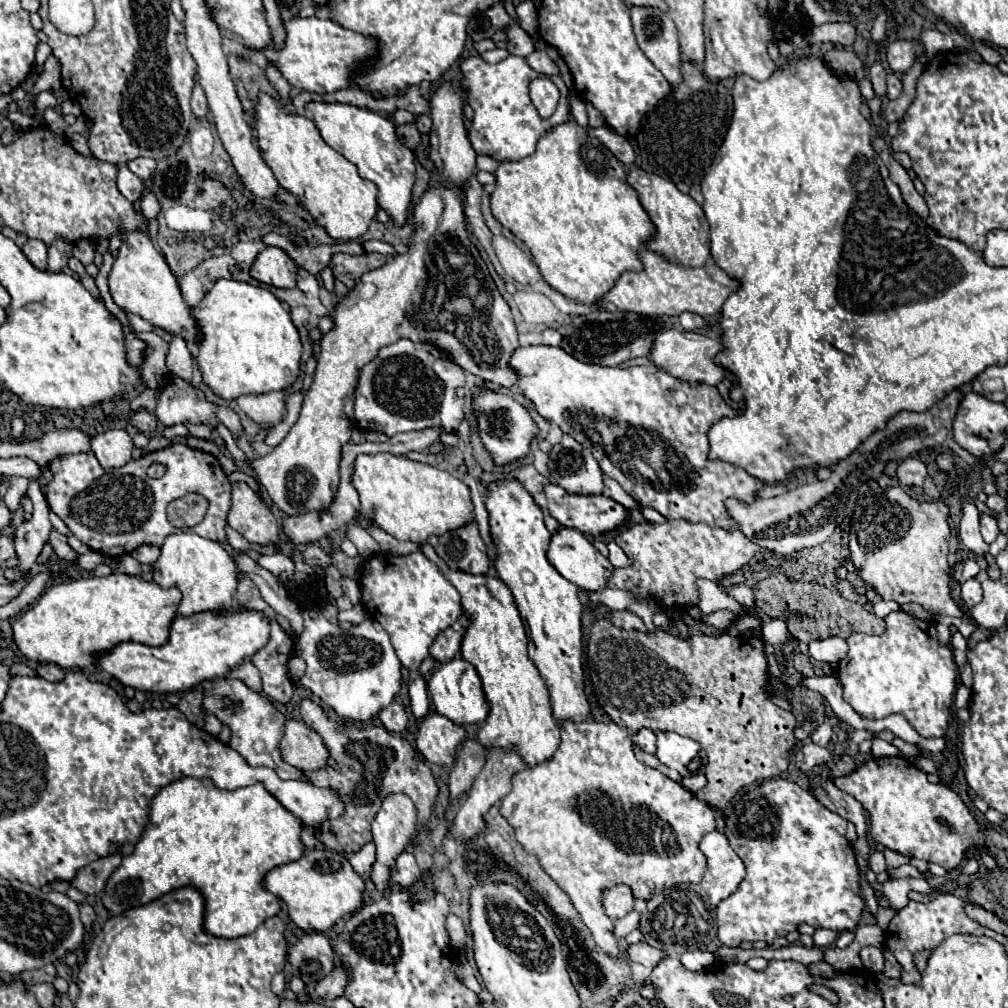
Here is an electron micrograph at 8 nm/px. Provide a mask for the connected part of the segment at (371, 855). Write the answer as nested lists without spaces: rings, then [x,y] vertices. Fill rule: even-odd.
[[[370,840],[370,842],[366,842],[366,844],[360,848],[360,852],[356,852],[356,854],[350,858],[350,864],[354,866],[354,870],[356,870],[358,874],[366,874],[366,872],[370,872],[374,860],[376,860],[376,846],[374,846],[374,842]]]

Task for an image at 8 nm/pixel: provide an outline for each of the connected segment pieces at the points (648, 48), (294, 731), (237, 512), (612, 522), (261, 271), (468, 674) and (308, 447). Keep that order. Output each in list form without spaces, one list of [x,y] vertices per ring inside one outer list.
[[[630,6],[630,14],[640,50],[664,74],[664,78],[676,86],[682,80],[682,54],[674,22],[658,8]]]
[[[286,720],[280,740],[282,760],[300,770],[318,770],[326,764],[328,750],[320,736],[300,720]]]
[[[232,484],[232,508],[228,524],[248,542],[268,544],[280,536],[276,518],[246,484]]]
[[[546,484],[544,486],[544,494],[546,494],[546,508],[550,512],[550,516],[554,516],[562,526],[568,528],[576,528],[580,532],[584,532],[586,536],[600,536],[602,532],[614,530],[616,526],[620,526],[628,512],[624,506],[620,506],[618,502],[614,502],[612,498],[604,496],[604,494],[596,494],[596,496],[576,496],[576,494],[568,494],[564,492],[564,488],[560,488],[558,484]]]
[[[266,246],[258,256],[250,270],[252,278],[262,284],[270,284],[276,288],[294,288],[296,286],[296,264],[294,260],[280,248]]]
[[[454,658],[442,664],[428,680],[428,692],[432,696],[438,714],[450,718],[454,724],[474,724],[488,716],[488,702],[482,692],[482,682],[476,668],[464,658]]]
[[[442,84],[430,102],[430,160],[436,166],[438,178],[424,192],[420,202],[414,206],[414,236],[406,254],[396,254],[382,268],[372,270],[360,278],[360,282],[338,302],[338,306],[328,314],[336,324],[324,334],[320,342],[320,358],[312,388],[304,396],[302,412],[298,422],[292,426],[288,436],[278,444],[266,458],[248,460],[260,486],[268,492],[274,506],[278,506],[288,516],[298,516],[304,512],[324,512],[334,502],[338,492],[338,462],[340,448],[350,442],[352,434],[352,388],[356,386],[356,376],[360,368],[374,360],[378,350],[398,338],[408,338],[412,342],[424,342],[438,346],[466,372],[482,378],[484,382],[494,382],[500,386],[514,386],[516,374],[508,368],[508,356],[520,346],[516,338],[516,326],[512,320],[510,306],[498,292],[484,260],[480,258],[474,242],[466,230],[464,214],[464,190],[470,176],[476,172],[476,152],[466,136],[462,122],[464,94],[456,84]]]

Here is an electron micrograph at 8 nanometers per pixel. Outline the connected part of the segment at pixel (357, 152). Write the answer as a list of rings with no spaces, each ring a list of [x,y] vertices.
[[[308,102],[306,110],[312,112],[312,120],[324,142],[338,150],[344,158],[348,158],[358,168],[362,178],[378,186],[378,204],[388,212],[394,224],[404,224],[408,204],[412,198],[414,156],[412,150],[402,146],[402,142],[396,138],[396,127],[413,123],[414,116],[406,110],[397,110],[392,121],[372,110],[340,102]]]

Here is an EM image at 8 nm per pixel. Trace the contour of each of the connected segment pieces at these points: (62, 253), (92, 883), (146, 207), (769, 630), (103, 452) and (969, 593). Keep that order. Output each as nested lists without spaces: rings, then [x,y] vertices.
[[[56,238],[48,246],[48,270],[50,272],[60,272],[62,268],[68,266],[70,256],[72,256],[72,244],[66,242],[64,238]]]
[[[120,854],[98,858],[96,862],[78,870],[78,874],[72,880],[72,886],[84,894],[100,894],[104,890],[108,876],[120,866],[120,860],[122,860]]]
[[[144,192],[142,194],[142,198],[140,198],[140,202],[138,202],[138,208],[140,208],[140,214],[144,216],[144,218],[156,218],[158,216],[158,212],[160,212],[160,204],[158,204],[158,200],[156,200],[156,196],[152,196],[152,192]]]
[[[772,620],[762,626],[762,636],[770,644],[784,644],[788,640],[788,630],[782,620]]]
[[[106,430],[92,438],[92,452],[102,468],[118,468],[132,458],[132,438],[126,430]]]
[[[970,578],[970,580],[962,582],[962,600],[966,602],[968,608],[974,608],[976,604],[980,604],[982,588],[980,588],[980,582],[976,578]]]

